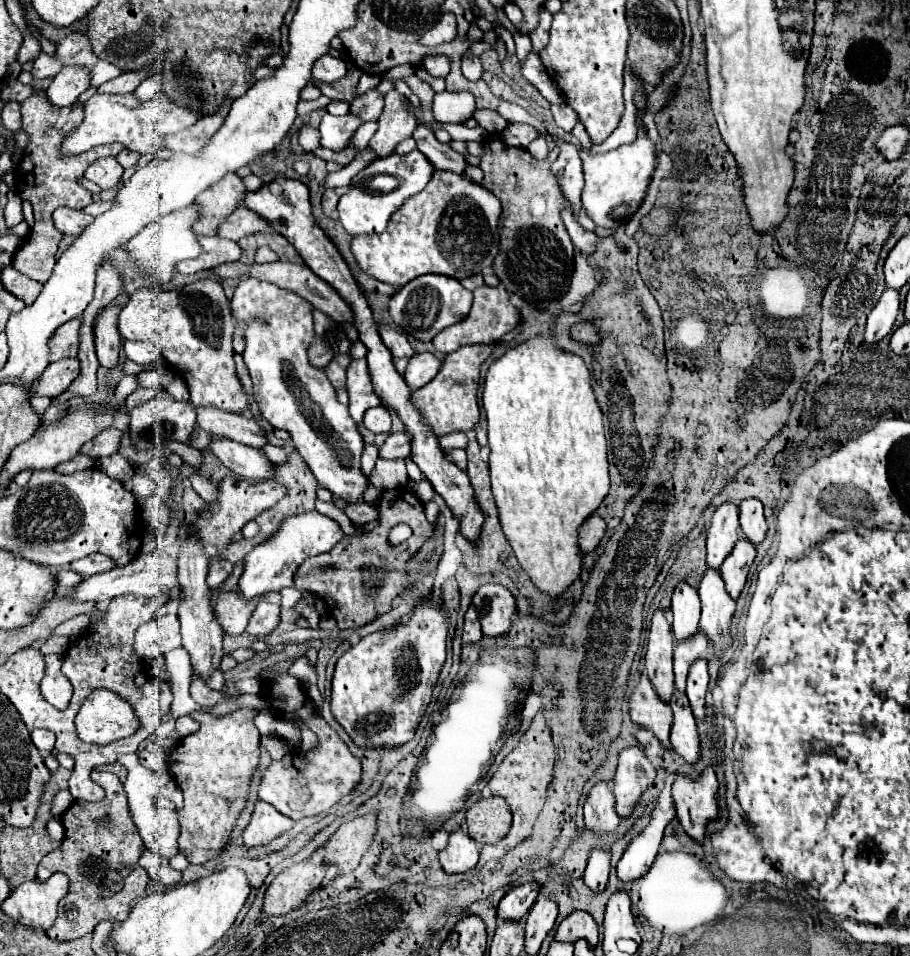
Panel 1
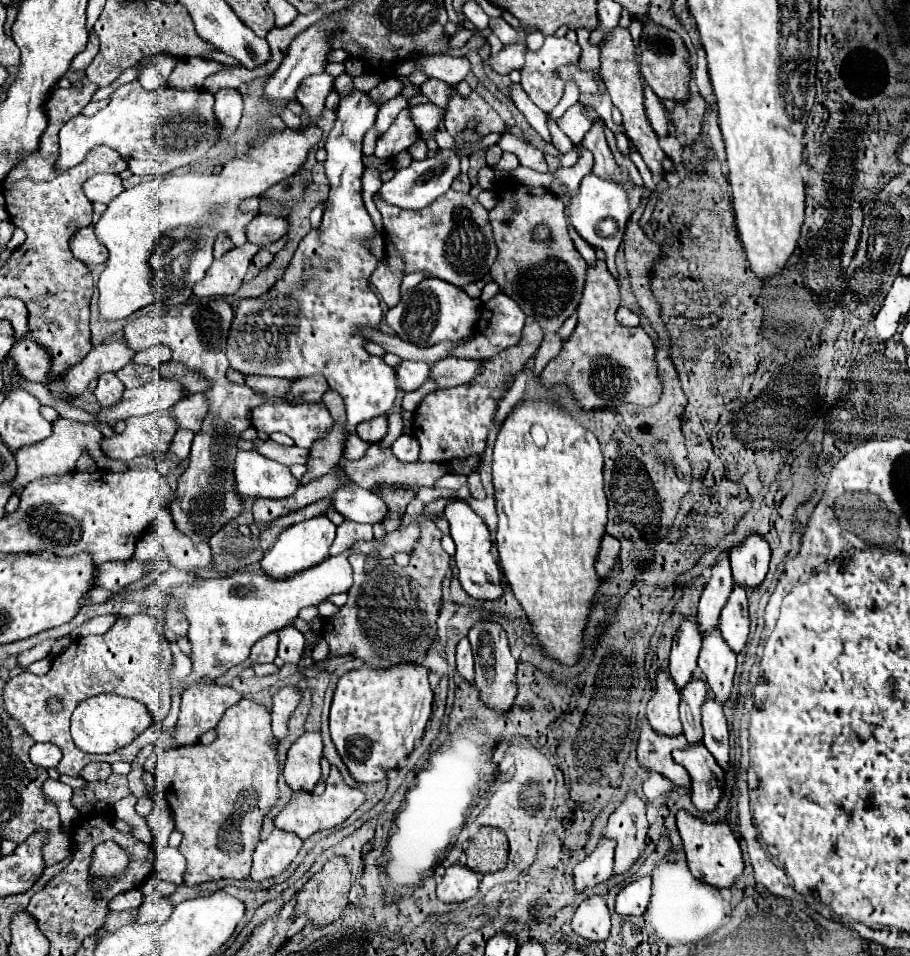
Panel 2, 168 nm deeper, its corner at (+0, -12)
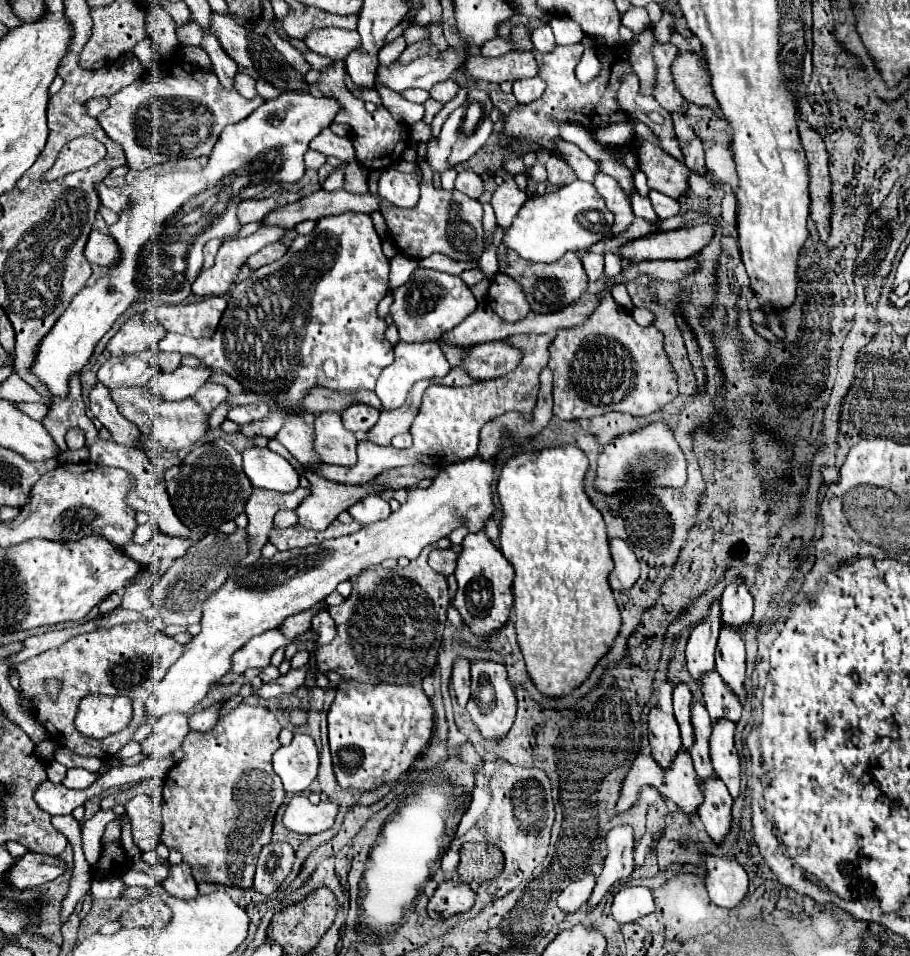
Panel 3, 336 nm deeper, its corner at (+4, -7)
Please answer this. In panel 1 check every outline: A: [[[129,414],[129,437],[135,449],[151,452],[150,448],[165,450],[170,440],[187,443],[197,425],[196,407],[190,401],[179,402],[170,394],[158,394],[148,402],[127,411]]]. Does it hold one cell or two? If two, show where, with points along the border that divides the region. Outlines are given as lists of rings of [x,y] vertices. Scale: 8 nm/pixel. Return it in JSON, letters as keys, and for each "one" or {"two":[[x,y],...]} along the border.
{"A":"one"}

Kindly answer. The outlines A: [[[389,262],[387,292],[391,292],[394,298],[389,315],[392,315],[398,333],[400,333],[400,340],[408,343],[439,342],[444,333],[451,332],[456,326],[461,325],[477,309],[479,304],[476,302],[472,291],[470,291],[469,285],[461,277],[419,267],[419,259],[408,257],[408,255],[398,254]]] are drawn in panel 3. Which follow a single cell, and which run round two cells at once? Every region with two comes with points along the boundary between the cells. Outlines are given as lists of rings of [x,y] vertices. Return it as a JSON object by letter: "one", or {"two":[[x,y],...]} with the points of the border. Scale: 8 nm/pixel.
{"A":{"two":[[418,267],[400,286],[397,286],[391,292]]}}

